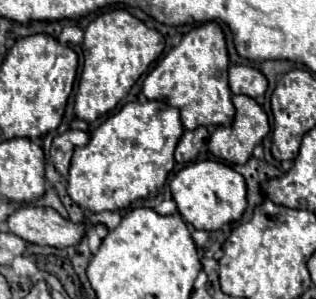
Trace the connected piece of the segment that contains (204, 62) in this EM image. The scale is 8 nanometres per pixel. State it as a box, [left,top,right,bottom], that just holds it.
[143,21,235,129]

